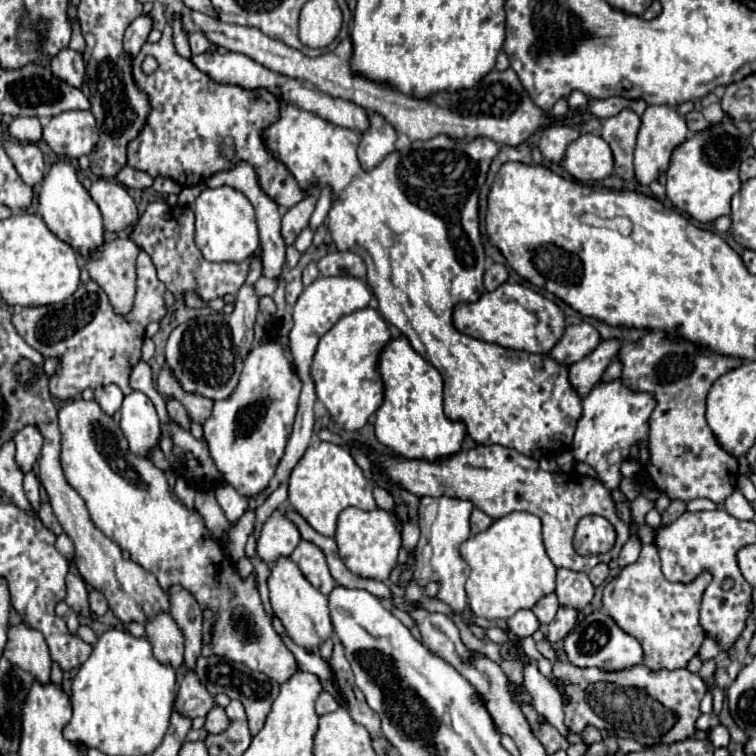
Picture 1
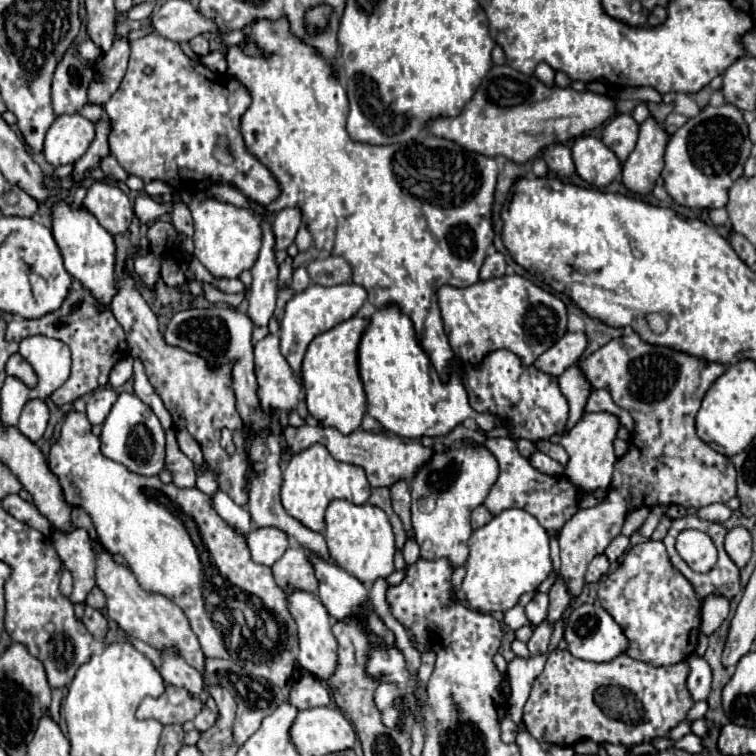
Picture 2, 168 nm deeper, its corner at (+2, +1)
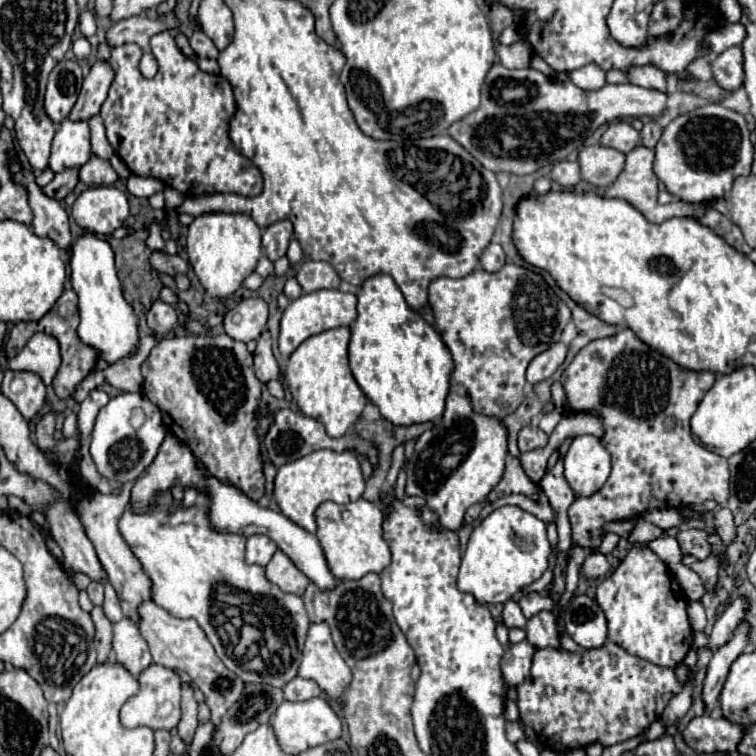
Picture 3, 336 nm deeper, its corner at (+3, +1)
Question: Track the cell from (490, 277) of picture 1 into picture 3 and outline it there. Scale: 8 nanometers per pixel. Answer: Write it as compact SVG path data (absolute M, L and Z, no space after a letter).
M492 242L480 256L480 268L486 272L498 272L504 264L506 264L506 260L504 260L504 250L500 244Z

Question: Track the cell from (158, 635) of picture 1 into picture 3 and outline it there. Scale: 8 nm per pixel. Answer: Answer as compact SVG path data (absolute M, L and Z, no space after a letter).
M182 682L182 720L178 724L178 734L188 744L192 742L192 736L194 736L196 726L198 726L196 708L198 708L198 702L194 700L194 688L190 684Z

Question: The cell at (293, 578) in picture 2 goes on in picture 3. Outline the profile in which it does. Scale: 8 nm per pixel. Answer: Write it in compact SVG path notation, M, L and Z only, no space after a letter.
M276 550L272 560L268 562L266 578L270 582L274 582L280 590L292 592L298 596L302 596L310 584L310 580L294 566L294 562L282 550Z

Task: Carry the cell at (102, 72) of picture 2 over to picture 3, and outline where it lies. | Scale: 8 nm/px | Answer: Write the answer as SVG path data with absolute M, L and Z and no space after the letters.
M98 60L90 74L84 78L84 86L80 90L78 102L74 104L74 110L70 112L70 120L88 120L100 112L100 106L104 104L108 90L114 82L114 68L106 60Z

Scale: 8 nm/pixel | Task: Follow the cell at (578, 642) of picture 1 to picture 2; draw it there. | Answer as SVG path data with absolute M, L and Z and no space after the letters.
M581 604L571 610L565 626L565 640L569 644L569 652L575 658L589 662L607 662L627 650L627 638L621 632L619 624L599 604Z

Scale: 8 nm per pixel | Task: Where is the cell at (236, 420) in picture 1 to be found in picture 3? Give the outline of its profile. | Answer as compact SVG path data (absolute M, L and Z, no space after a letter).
M268 330L258 340L258 348L254 352L254 372L262 384L268 384L270 380L280 378L280 368L272 354L272 338Z

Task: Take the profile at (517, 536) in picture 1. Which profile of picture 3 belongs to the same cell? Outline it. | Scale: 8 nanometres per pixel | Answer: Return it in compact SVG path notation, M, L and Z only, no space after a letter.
M502 506L492 510L472 530L460 564L458 590L472 594L480 604L504 604L522 588L540 580L548 570L548 560L550 542L546 524L518 506Z

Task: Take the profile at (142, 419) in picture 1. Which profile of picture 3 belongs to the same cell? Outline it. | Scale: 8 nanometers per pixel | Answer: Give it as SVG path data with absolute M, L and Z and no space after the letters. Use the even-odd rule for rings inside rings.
M118 394L100 410L100 414L96 418L90 454L98 466L98 472L108 482L124 484L124 482L140 478L146 472L146 468L158 456L158 450L160 450L160 444L164 442L164 438L166 438L166 430L162 426L162 416L158 414L158 406L154 406L142 394ZM134 408L142 408L142 412L144 412L144 422L140 428L134 428L130 422Z

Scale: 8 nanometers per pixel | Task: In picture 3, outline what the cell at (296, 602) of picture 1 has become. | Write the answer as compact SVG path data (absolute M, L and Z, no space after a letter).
M310 622L308 634L306 634L306 644L304 644L304 652L302 652L302 662L298 668L298 676L308 676L310 680L314 680L330 698L340 700L344 688L350 684L350 668L348 664L342 660L342 656L338 654L334 642L332 642L332 632L330 626L326 622Z

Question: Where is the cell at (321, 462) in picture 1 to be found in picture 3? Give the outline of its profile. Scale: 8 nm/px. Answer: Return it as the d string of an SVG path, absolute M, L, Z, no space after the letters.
M316 450L308 456L302 456L294 462L286 462L278 468L276 482L274 482L274 500L280 508L280 512L296 522L300 528L308 532L316 532L316 508L326 502L354 502L364 494L366 480L362 476L360 462L352 452L332 452L332 450Z

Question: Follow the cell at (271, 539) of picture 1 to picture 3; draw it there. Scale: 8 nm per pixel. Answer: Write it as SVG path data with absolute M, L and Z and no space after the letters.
M254 534L246 542L246 562L266 566L276 550L278 546L270 538L266 538L264 534Z

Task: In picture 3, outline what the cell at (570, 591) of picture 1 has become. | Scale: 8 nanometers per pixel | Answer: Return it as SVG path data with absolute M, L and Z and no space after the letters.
M544 610L528 620L526 624L526 640L536 648L558 648L558 632L556 632L556 616L552 610Z

